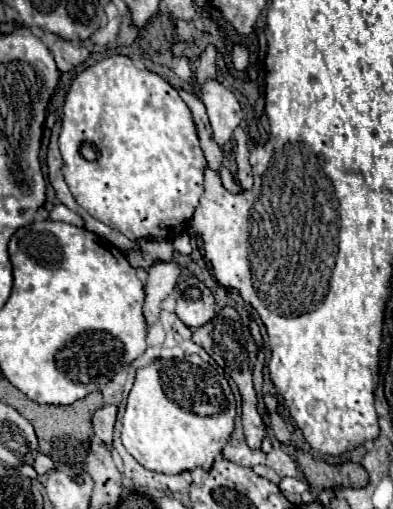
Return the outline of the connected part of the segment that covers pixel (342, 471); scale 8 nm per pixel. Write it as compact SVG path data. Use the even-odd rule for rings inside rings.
M296 449L296 461L312 487L330 489L330 487L364 487L368 483L368 473L362 465L344 461L340 465L330 465L312 457L308 451Z

